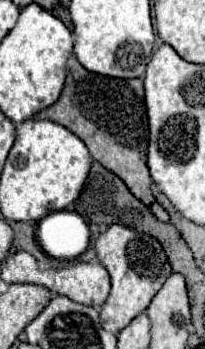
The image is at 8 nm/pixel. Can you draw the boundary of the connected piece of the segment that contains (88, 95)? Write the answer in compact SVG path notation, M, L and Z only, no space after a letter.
M74 55L68 57L68 77L60 99L36 115L68 127L74 135L84 139L94 161L104 165L108 171L118 175L130 193L140 199L160 221L168 221L168 213L152 197L152 177L146 167L148 147L148 117L144 105L142 79L112 79L86 71Z

